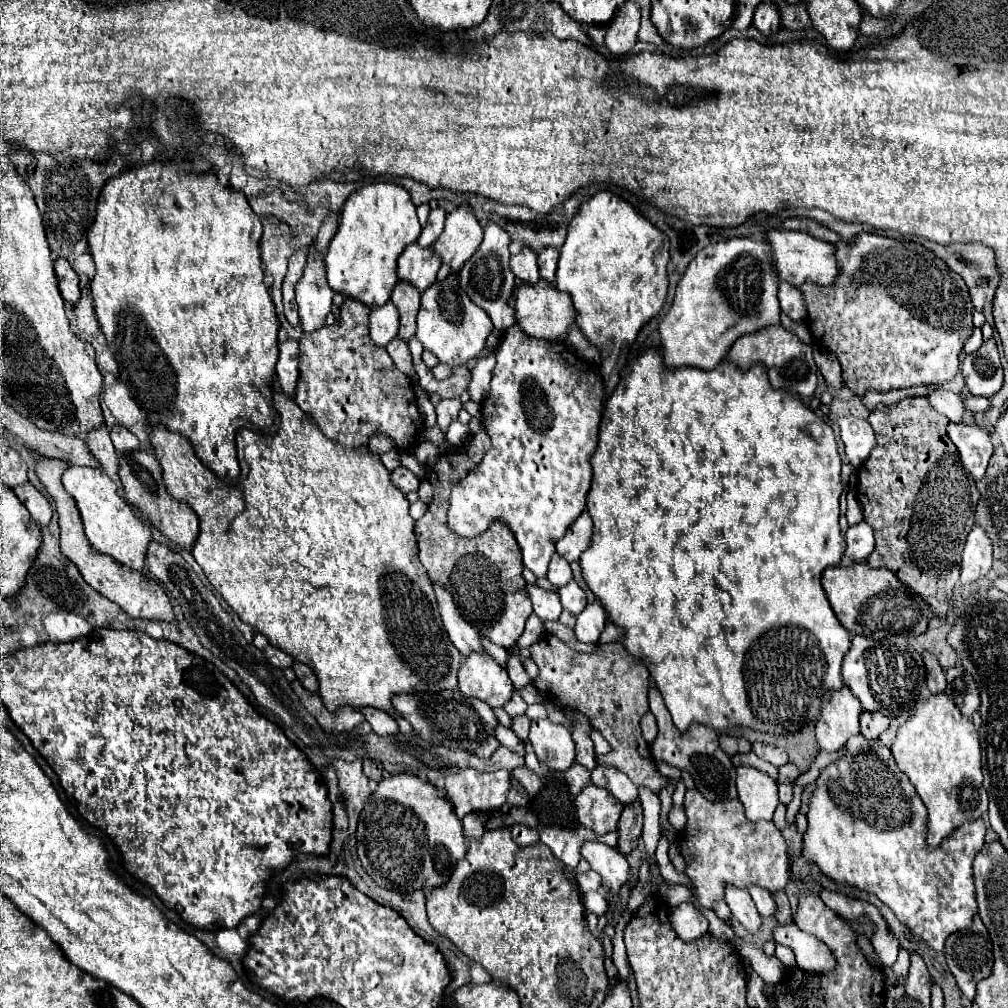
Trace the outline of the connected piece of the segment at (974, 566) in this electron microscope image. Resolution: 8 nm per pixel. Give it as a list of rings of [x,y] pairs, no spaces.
[[[975,524],[967,536],[961,560],[961,582],[977,582],[991,570],[991,550],[993,542],[987,538],[987,532]]]

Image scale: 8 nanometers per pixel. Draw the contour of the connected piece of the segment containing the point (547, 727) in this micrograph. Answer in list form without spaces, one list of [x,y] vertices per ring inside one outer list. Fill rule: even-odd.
[[[533,720],[529,730],[529,742],[537,758],[551,770],[565,772],[575,760],[575,744],[571,740],[569,728],[563,724],[553,724],[551,720]]]

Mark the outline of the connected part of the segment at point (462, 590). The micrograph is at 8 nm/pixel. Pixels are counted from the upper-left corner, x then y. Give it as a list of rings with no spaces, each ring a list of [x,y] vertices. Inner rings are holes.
[[[481,430],[461,446],[441,454],[437,462],[427,468],[425,478],[435,486],[435,494],[423,518],[415,522],[415,532],[419,538],[419,560],[427,568],[429,578],[453,592],[461,614],[467,618],[467,622],[471,622],[471,626],[475,626],[475,630],[479,630],[491,642],[503,648],[511,648],[517,644],[519,636],[523,634],[525,620],[533,612],[525,590],[527,584],[523,578],[521,550],[511,528],[495,520],[481,536],[459,538],[459,534],[447,526],[447,506],[453,482],[465,478],[481,462],[489,448],[489,434]]]

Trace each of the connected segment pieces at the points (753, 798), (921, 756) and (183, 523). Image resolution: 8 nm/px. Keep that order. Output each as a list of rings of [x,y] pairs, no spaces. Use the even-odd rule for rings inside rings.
[[[737,766],[737,790],[745,806],[745,816],[751,822],[773,818],[779,798],[777,782],[769,774],[751,766]]]
[[[933,694],[919,700],[907,722],[899,726],[891,750],[897,766],[909,776],[929,810],[927,842],[931,846],[937,848],[963,822],[977,820],[987,812],[979,734],[947,694]]]
[[[135,450],[131,454],[119,454],[119,480],[125,488],[125,498],[137,506],[161,534],[165,534],[173,544],[191,550],[191,544],[199,534],[197,514],[185,502],[171,498],[161,478],[161,466],[149,452]]]

